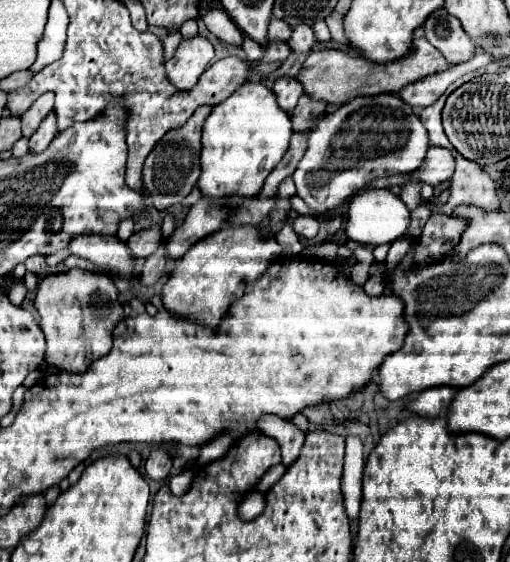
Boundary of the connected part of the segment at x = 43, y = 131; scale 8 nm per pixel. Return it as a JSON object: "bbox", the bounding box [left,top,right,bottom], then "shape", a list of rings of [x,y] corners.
{"bbox":[29,111,57,153],"shape":[[[51,111],[45,117],[45,121],[41,121],[41,127],[31,135],[31,139],[29,139],[29,151],[33,151],[33,153],[45,151],[49,147],[51,139],[55,137],[55,133],[57,133],[57,113]]]}

